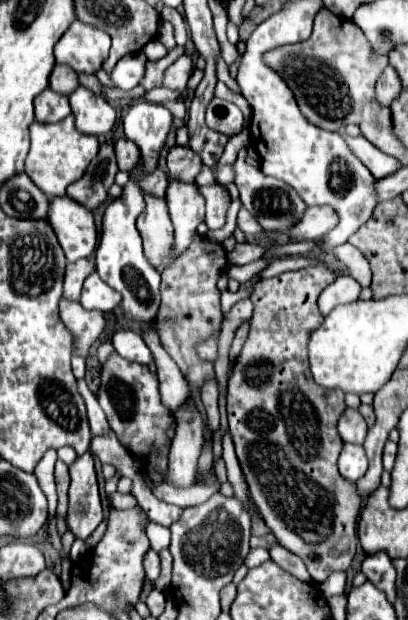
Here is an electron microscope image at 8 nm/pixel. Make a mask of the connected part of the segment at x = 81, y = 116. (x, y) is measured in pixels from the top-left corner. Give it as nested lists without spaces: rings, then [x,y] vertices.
[[[77,87],[69,95],[71,113],[75,115],[75,127],[85,135],[103,135],[115,125],[115,109],[93,91]]]

